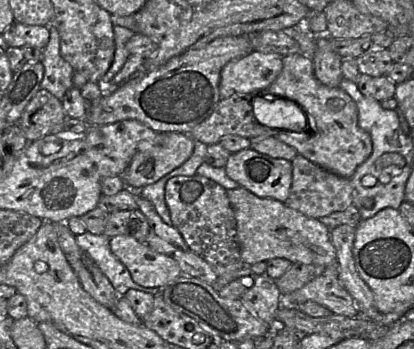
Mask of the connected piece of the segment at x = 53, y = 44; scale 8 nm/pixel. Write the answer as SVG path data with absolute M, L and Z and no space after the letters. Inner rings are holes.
M50 24L48 26L50 38L47 46L41 50L42 64L44 67L41 88L50 92L60 101L65 93L74 87L71 65L65 61L60 53L60 36L57 28Z

